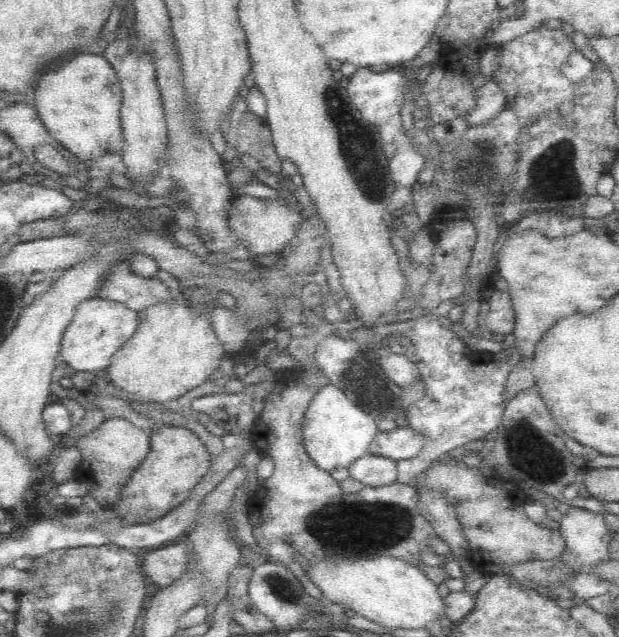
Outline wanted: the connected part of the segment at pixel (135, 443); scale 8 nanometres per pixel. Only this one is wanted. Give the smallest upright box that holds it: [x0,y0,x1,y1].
[74,417,151,510]

